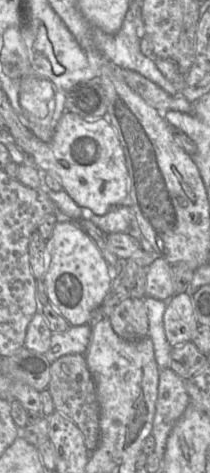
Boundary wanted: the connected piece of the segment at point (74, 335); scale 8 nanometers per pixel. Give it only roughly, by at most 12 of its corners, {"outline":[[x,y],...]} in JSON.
{"outline":[[70,326],[52,333],[44,356],[50,363],[85,354],[92,327]]}

